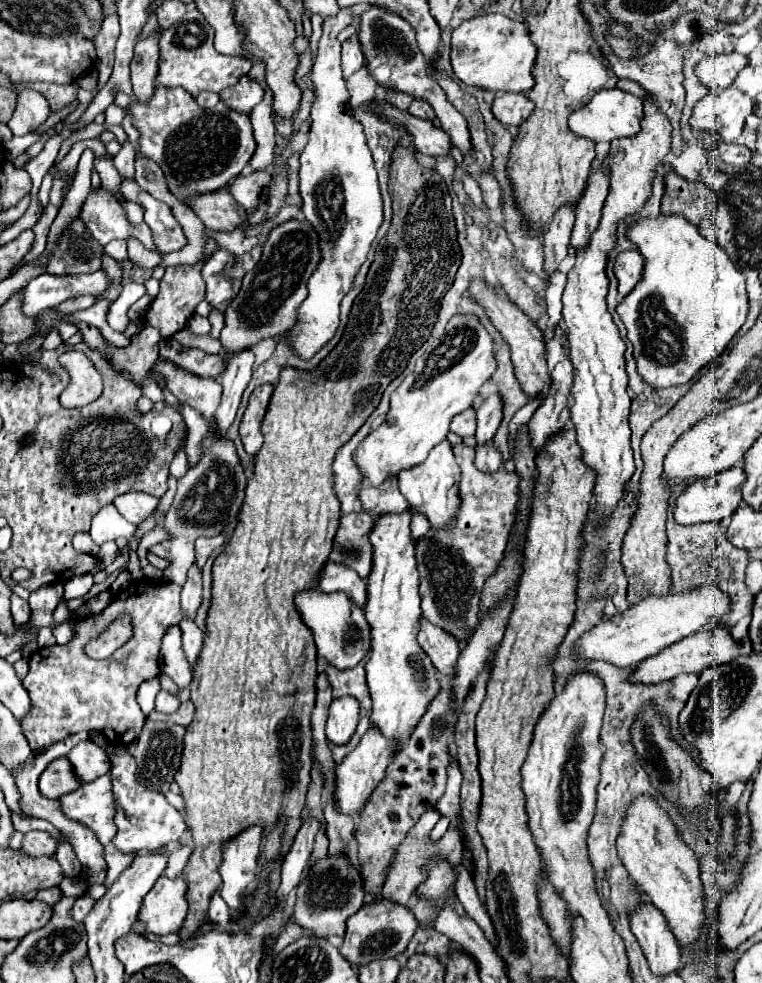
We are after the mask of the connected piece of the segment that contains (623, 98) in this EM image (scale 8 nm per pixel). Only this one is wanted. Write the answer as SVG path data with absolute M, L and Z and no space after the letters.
M612 88L612 90L600 90L584 108L576 110L576 112L570 116L570 128L572 128L576 134L580 134L580 136L592 138L594 142L612 142L614 138L636 136L636 134L642 130L642 128L640 128L642 120L644 120L644 104L642 104L642 100L636 98L636 96L632 96L632 94L628 94L628 92L622 92L622 90L618 90L618 88Z

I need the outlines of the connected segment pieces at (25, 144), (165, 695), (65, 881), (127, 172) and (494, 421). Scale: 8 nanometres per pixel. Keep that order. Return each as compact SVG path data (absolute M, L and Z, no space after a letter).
M29 133L22 137L13 136L8 142L3 145L4 151L6 151L6 159L13 160L19 156L23 151L28 149L32 144L42 138L43 134Z
M160 690L160 694L156 696L156 710L158 712L164 712L164 714L172 714L176 712L180 706L180 700L176 696L172 696L170 692L166 690Z
M62 878L60 882L60 890L64 896L78 896L88 888L88 884L82 878Z
M126 142L118 156L114 156L114 166L118 168L120 176L134 180L134 148L130 142Z
M492 394L476 410L476 420L478 420L476 440L478 440L478 444L484 444L484 442L494 438L494 434L496 434L500 422L502 422L502 408L504 408L502 396L500 394Z

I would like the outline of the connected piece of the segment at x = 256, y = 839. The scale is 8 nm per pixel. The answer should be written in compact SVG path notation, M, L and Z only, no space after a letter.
M250 826L242 830L232 840L222 844L222 862L218 874L222 876L220 896L232 912L242 908L242 898L246 890L256 880L256 862L262 846L262 828Z

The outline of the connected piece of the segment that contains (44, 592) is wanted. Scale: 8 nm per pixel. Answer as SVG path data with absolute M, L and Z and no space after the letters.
M60 582L40 586L36 592L32 592L30 598L28 598L30 608L32 608L30 622L34 622L38 628L42 628L42 626L52 628L52 624L54 624L52 612L58 606L58 600L62 598L62 592L64 592L64 586Z

